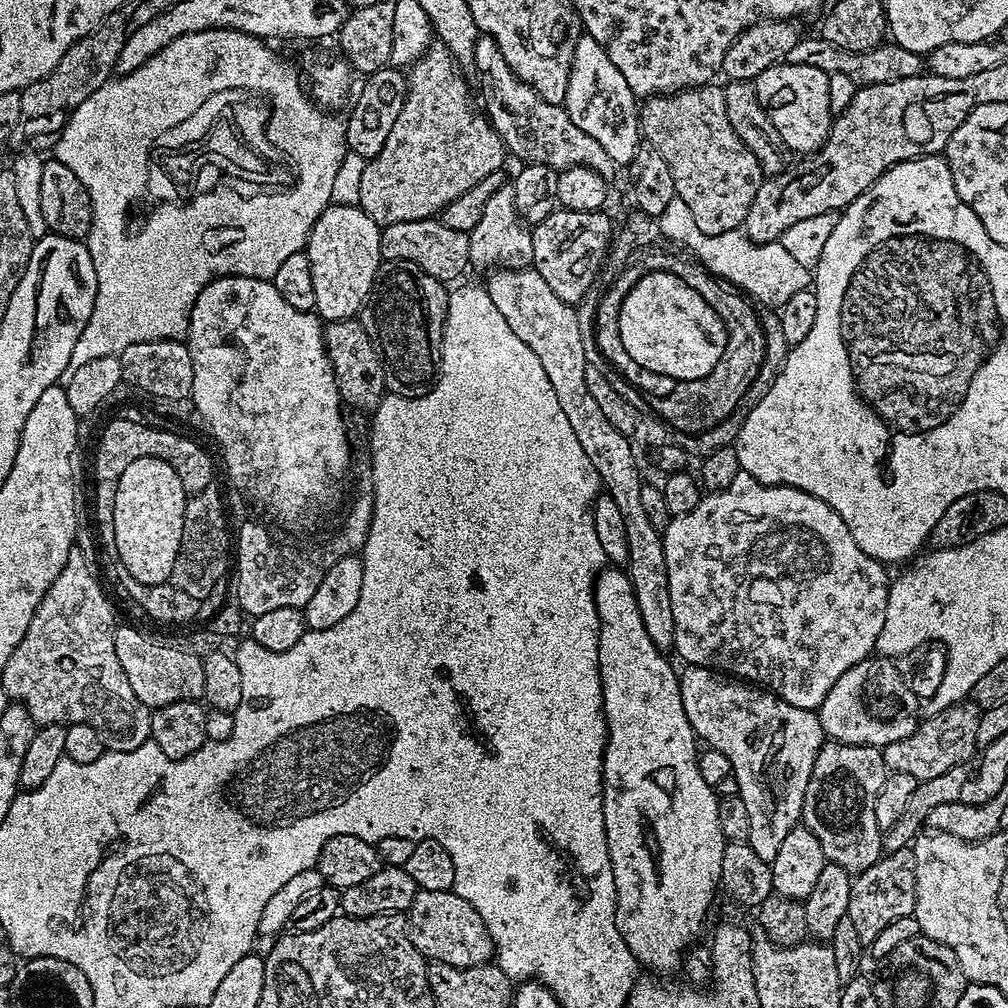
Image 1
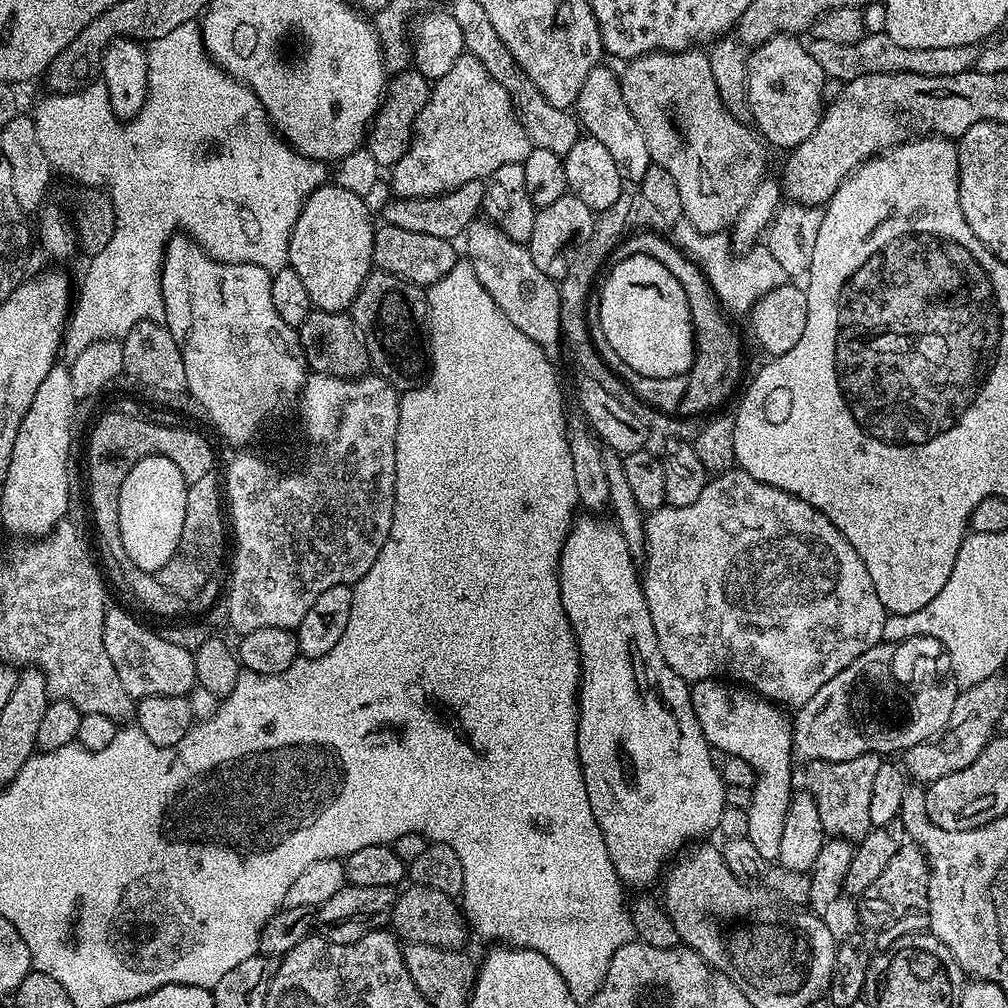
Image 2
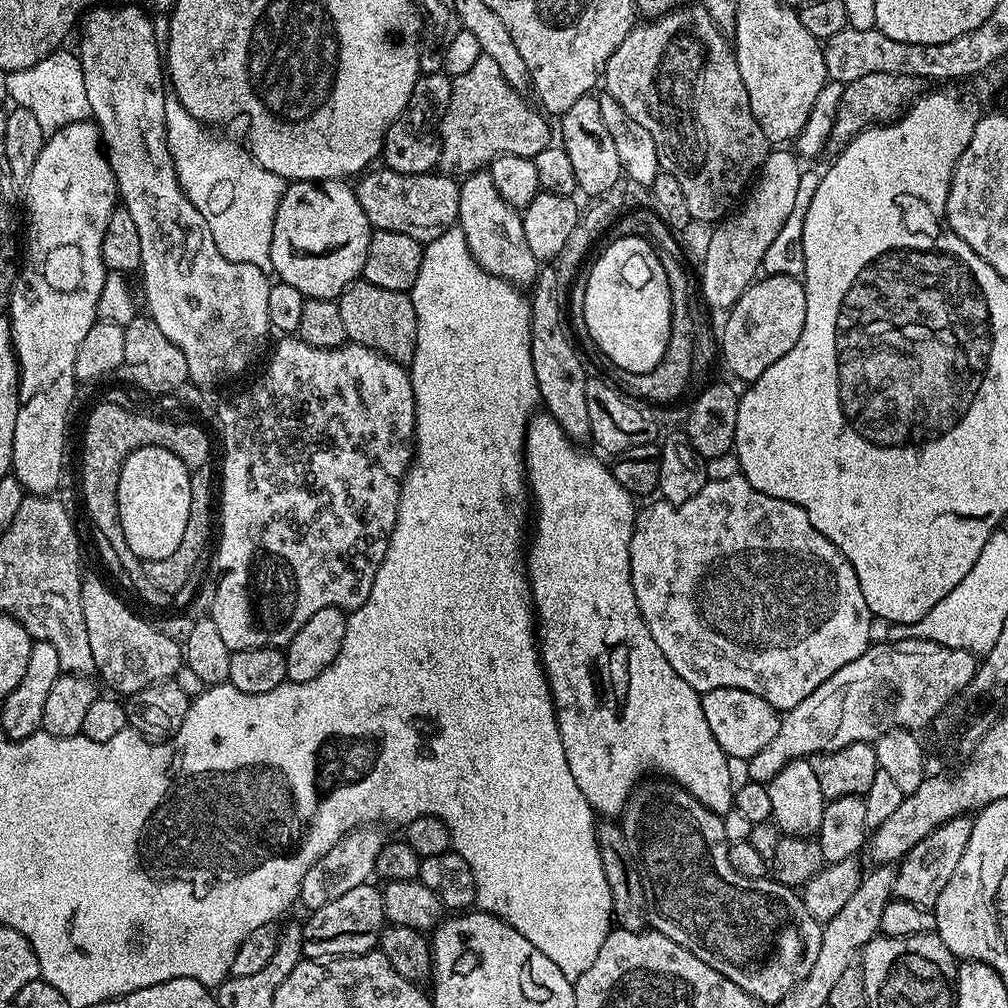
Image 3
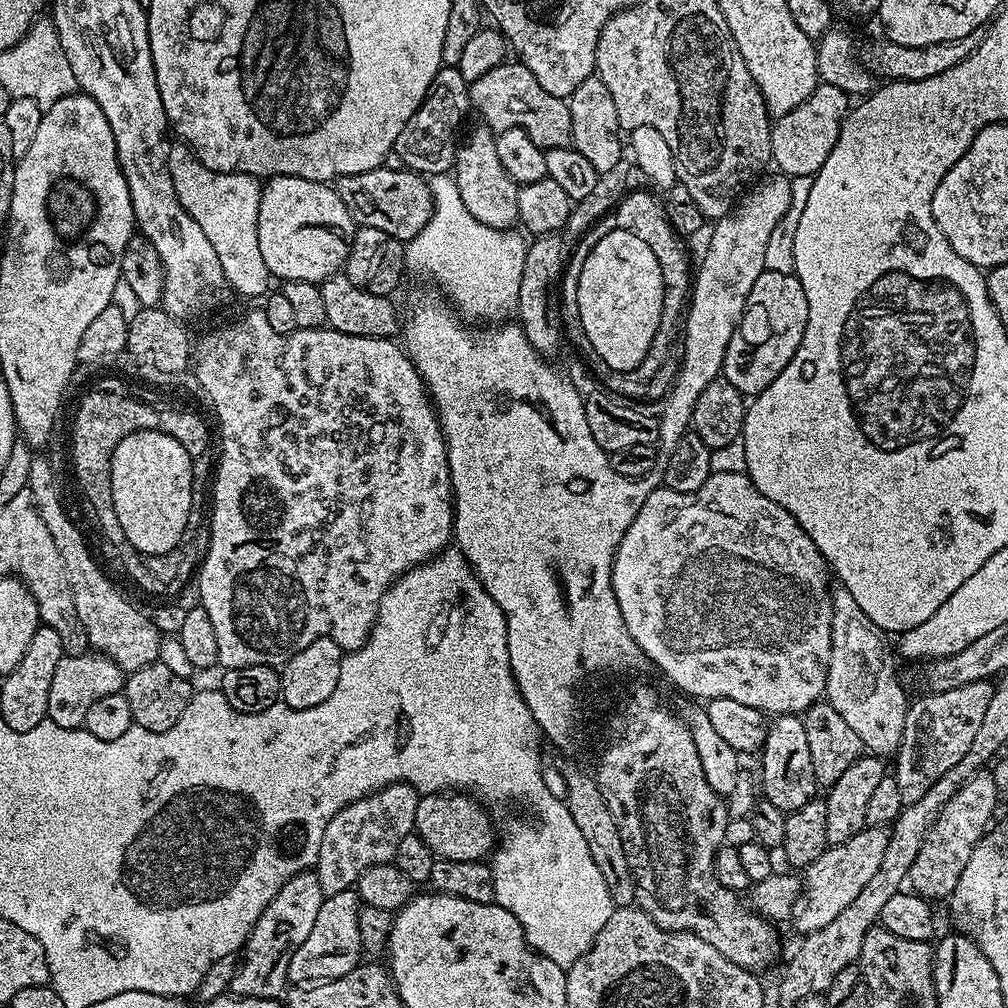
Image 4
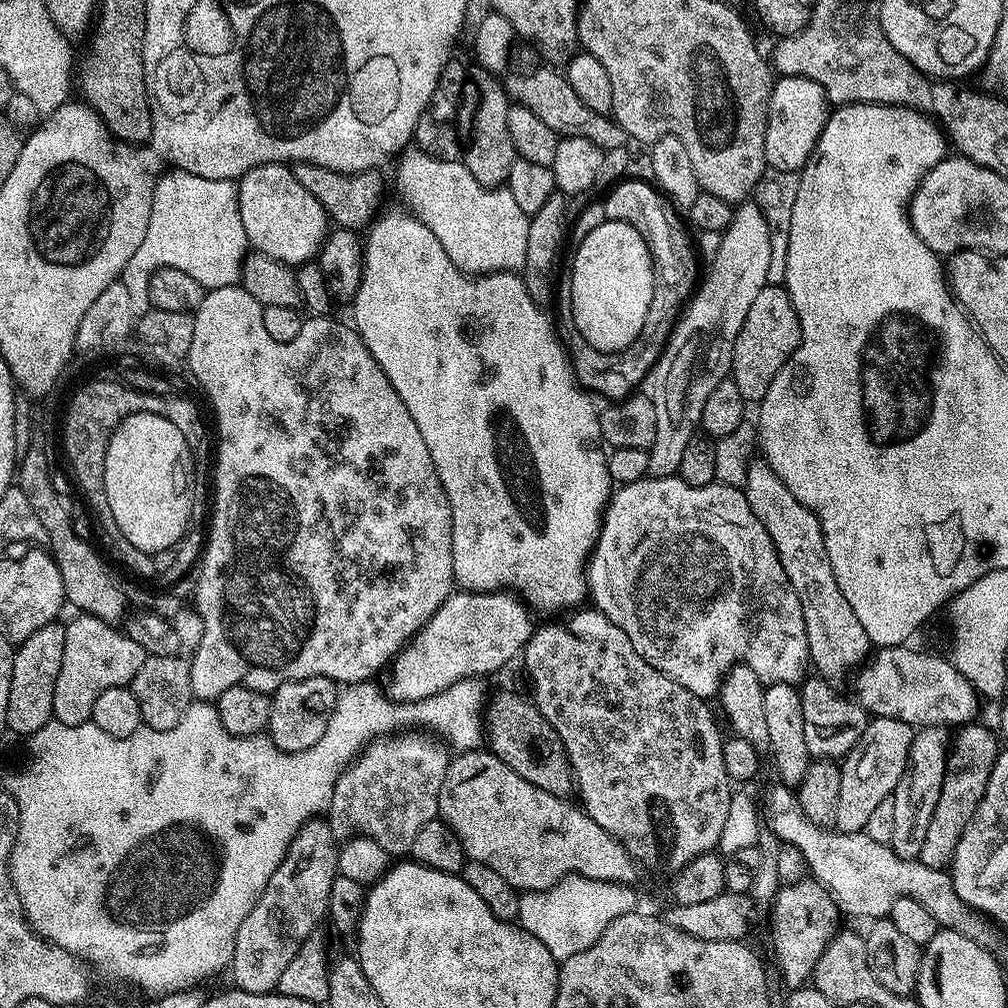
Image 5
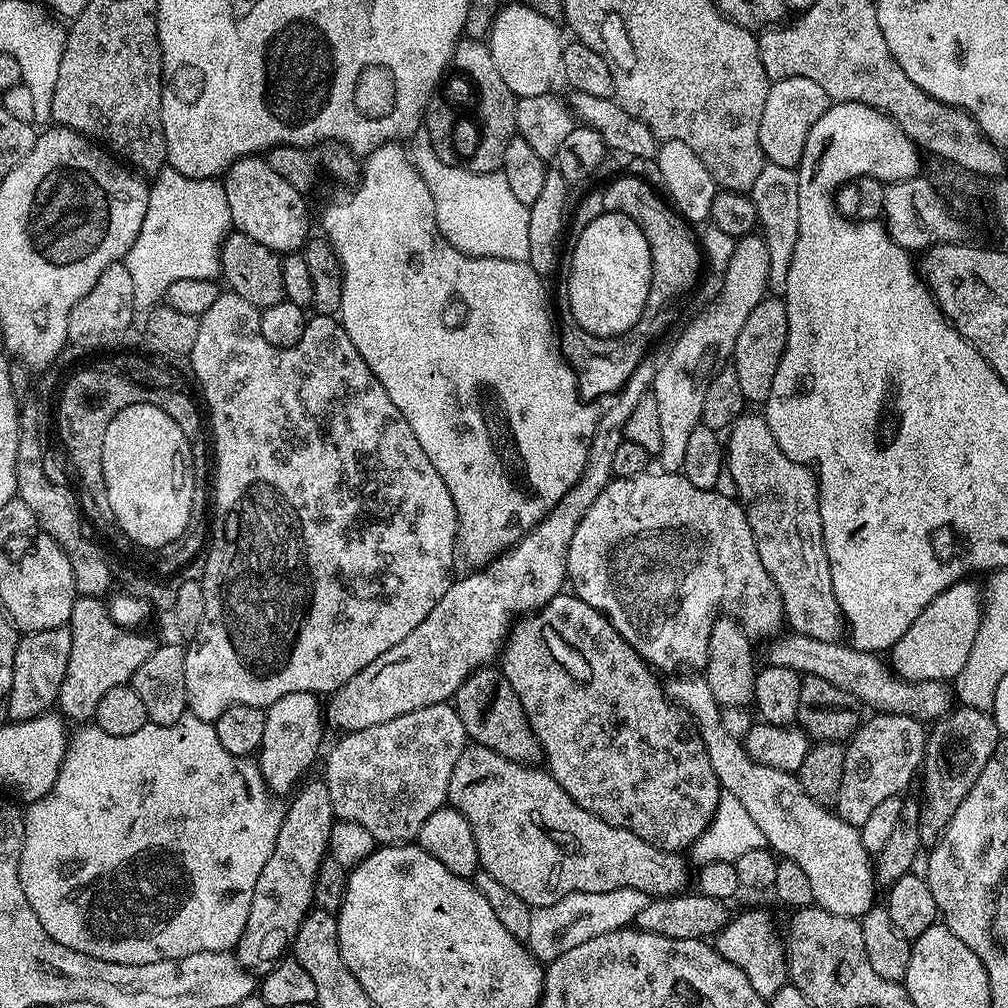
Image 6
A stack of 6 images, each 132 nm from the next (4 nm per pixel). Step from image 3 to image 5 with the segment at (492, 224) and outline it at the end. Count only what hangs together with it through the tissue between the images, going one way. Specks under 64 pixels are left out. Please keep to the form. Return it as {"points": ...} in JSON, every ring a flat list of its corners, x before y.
{"points":[[476,72,476,88,480,91,480,101,476,104,476,113,472,116,472,141,467,141,462,156,463,167,470,170,476,181,485,189,495,190,507,181,510,166,516,161,517,154,510,142,508,130,508,110,510,98,505,87,499,84,493,73]]}

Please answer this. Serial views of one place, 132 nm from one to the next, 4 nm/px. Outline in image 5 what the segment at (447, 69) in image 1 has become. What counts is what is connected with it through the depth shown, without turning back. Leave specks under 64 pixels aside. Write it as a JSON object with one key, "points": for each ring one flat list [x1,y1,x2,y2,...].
{"points":[[543,66,533,72,520,72,512,81,506,84,506,92,517,105,533,111,550,128,557,137,584,136,592,140,594,146,603,148,622,148,626,144,626,134,609,115,595,114,584,105,574,94,567,75,560,76,555,67]]}

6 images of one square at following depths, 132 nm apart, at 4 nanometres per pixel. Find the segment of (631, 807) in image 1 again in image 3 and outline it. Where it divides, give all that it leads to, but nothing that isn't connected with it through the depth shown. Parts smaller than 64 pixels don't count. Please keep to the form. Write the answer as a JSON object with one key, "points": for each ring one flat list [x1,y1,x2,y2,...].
{"points":[[536,414,529,420,528,432,524,436,524,466,530,496,534,501,536,533,533,536,531,533,530,543,526,548,526,575,528,586,532,589,534,616,538,621,540,662,544,666,544,677,548,679,548,689,552,691,558,734,562,734,562,750,566,750,566,763,570,765,570,774,574,774,574,782,578,782,578,790,582,790,593,812,604,818,619,817,632,796,633,788,649,774,667,778,672,783,682,786,690,795,698,798,702,806,724,817,733,807,734,789,730,782,729,757,722,750,722,746,718,746,710,725,706,723,706,714,702,714,701,693,695,692,686,681,678,678,678,674,674,674,674,666,670,666,662,650,658,650,658,642,654,642,634,598,634,586,630,578,630,538,636,525,637,501,631,492,621,488,619,482,613,480,611,467,607,463,604,465,599,460,599,455,591,456,580,448,583,447,577,441,571,440,552,416]]}

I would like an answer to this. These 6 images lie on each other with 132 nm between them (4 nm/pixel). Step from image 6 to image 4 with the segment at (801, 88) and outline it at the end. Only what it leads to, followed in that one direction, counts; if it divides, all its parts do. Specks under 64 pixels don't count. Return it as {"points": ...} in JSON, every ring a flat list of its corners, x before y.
{"points":[[823,82,818,84,814,94,806,102,773,123,771,154,775,167,778,166,777,169,790,178,814,176,836,145,849,110,850,97,847,92]]}

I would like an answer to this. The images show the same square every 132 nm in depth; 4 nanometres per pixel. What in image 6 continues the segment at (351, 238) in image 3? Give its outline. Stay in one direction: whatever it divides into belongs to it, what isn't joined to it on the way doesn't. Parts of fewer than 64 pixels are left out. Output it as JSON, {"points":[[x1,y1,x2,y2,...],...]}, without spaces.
{"points":[[259,155,244,156,228,167,222,177,226,202,230,206,232,228,246,233,254,242,262,242,272,252,300,252,308,233,308,204,305,193,299,192,282,174,270,170,267,159]]}

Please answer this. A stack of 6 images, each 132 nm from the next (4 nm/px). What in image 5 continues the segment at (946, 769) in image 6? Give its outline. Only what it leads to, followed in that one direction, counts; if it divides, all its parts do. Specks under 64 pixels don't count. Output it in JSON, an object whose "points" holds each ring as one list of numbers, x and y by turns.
{"points":[[977,722,963,725,960,737,955,737,950,750,950,760,955,767,944,778,942,794,938,794,938,806,934,806,934,814,930,818,930,826,926,830,926,842,922,842,919,860,931,868,947,869,951,865,958,842,972,821,976,807,982,802,982,794,986,794,986,782,990,782,990,770,996,761,998,736,995,731,983,728]]}

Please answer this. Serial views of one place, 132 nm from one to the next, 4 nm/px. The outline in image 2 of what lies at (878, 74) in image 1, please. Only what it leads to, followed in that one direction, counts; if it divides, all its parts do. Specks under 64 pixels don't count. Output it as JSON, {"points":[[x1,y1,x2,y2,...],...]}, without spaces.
{"points":[[887,32,867,33,858,42,850,42,850,46,838,46,834,42,822,42,818,39,813,39,811,43,807,45,810,58,814,58,818,66,822,66,825,77,829,81,840,80,839,82,862,78,862,74,879,72,909,72,922,74,926,78,950,78,954,74,975,69,978,55,975,44,911,48,902,46,895,35]]}

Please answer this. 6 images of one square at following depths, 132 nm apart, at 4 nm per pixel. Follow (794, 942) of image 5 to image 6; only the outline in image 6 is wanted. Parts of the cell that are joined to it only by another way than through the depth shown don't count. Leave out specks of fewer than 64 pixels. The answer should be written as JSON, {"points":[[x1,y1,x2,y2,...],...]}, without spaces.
{"points":[[762,909,744,912,741,916,733,915,728,923,716,933,714,946,726,962,734,962,742,974,750,980,750,986,758,990,765,998,772,997,788,980,784,945,779,935,772,933,772,924]]}

